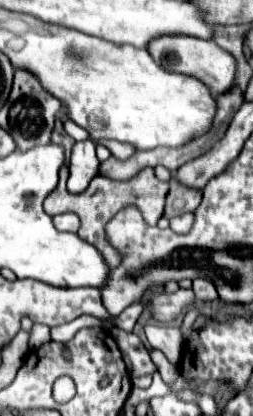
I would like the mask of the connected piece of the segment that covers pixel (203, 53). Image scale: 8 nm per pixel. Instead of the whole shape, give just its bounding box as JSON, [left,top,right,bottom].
[146,34,236,94]

